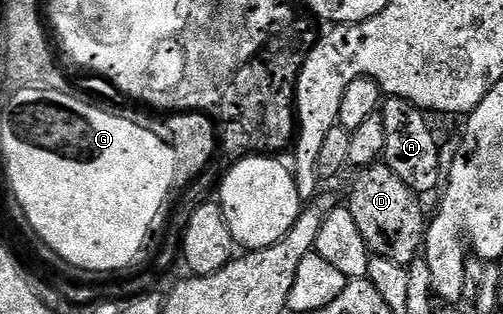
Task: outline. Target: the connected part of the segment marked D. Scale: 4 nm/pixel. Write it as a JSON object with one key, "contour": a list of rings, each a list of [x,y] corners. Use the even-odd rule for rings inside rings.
{"contour":[[[373,164],[363,167],[360,174],[352,182],[352,191],[348,194],[346,205],[350,216],[354,216],[354,224],[358,224],[358,232],[362,232],[362,240],[366,240],[369,251],[377,258],[394,260],[399,266],[409,267],[416,257],[421,253],[424,245],[424,232],[426,229],[426,214],[420,207],[421,199],[388,166]]]}

